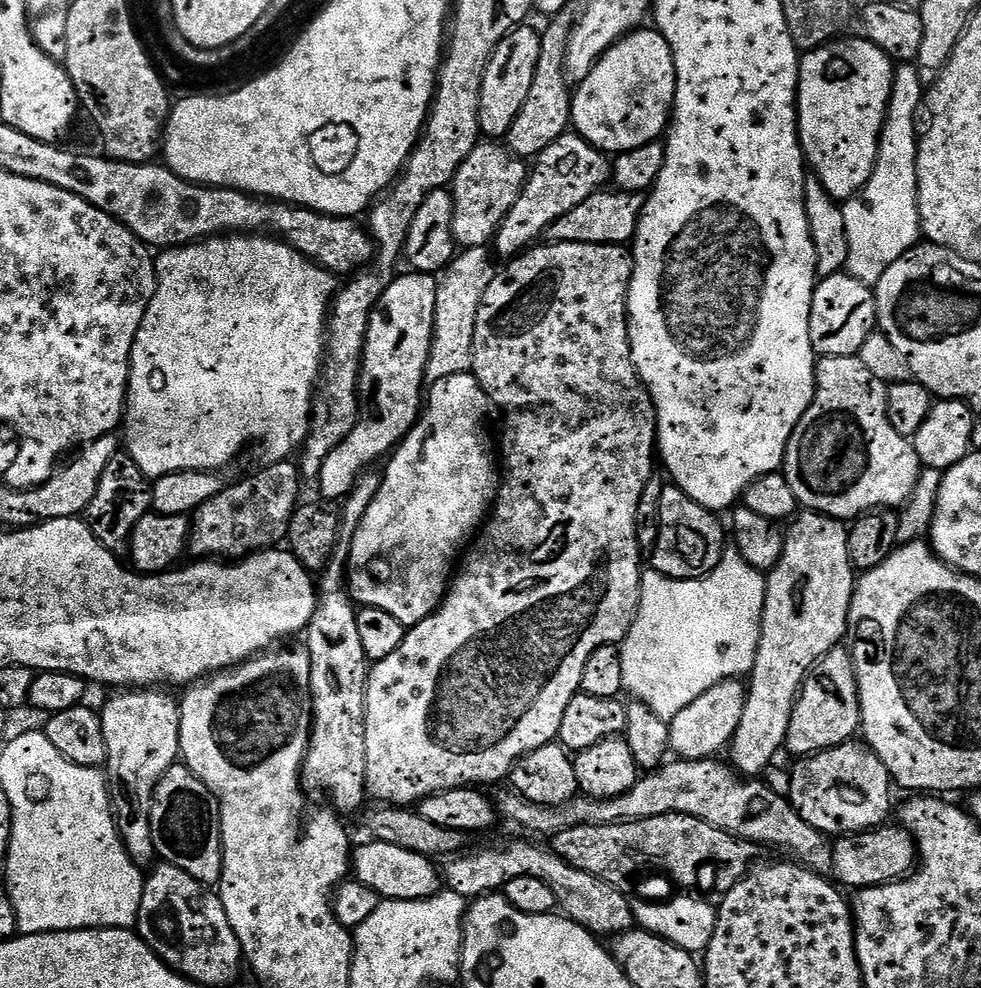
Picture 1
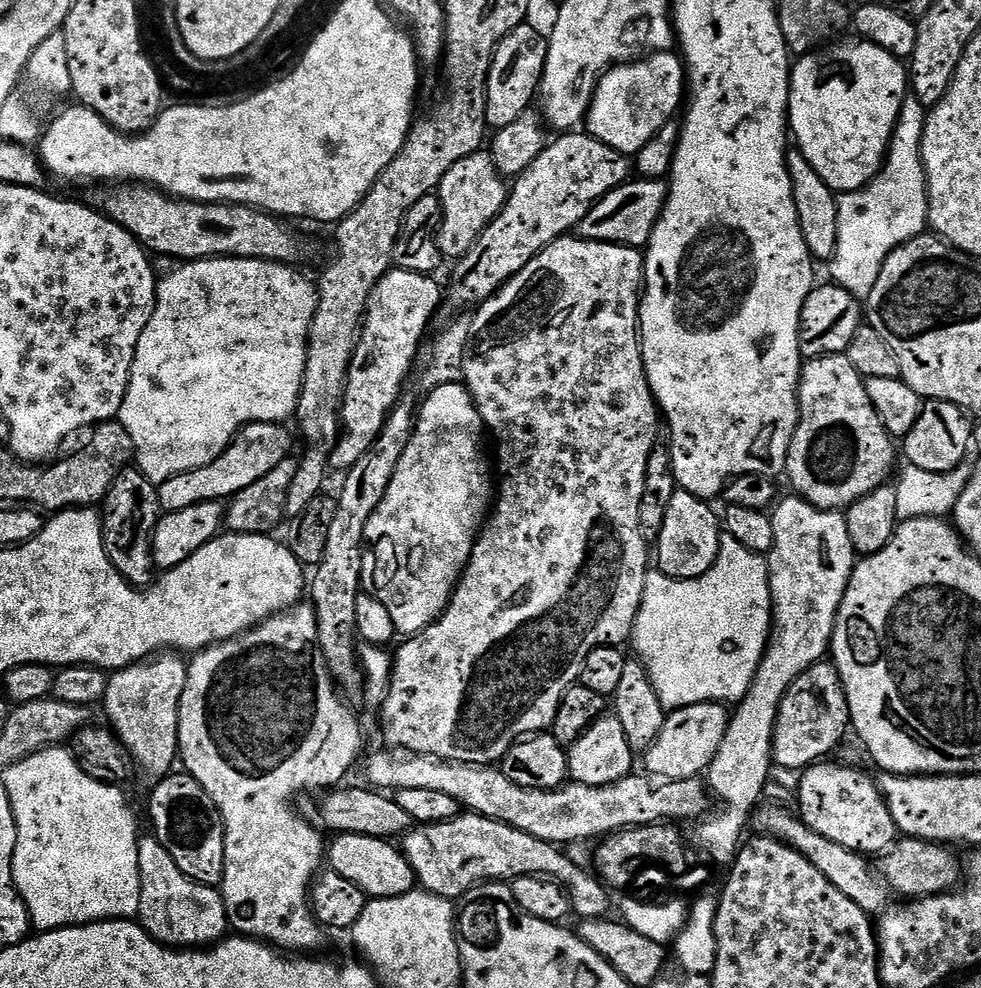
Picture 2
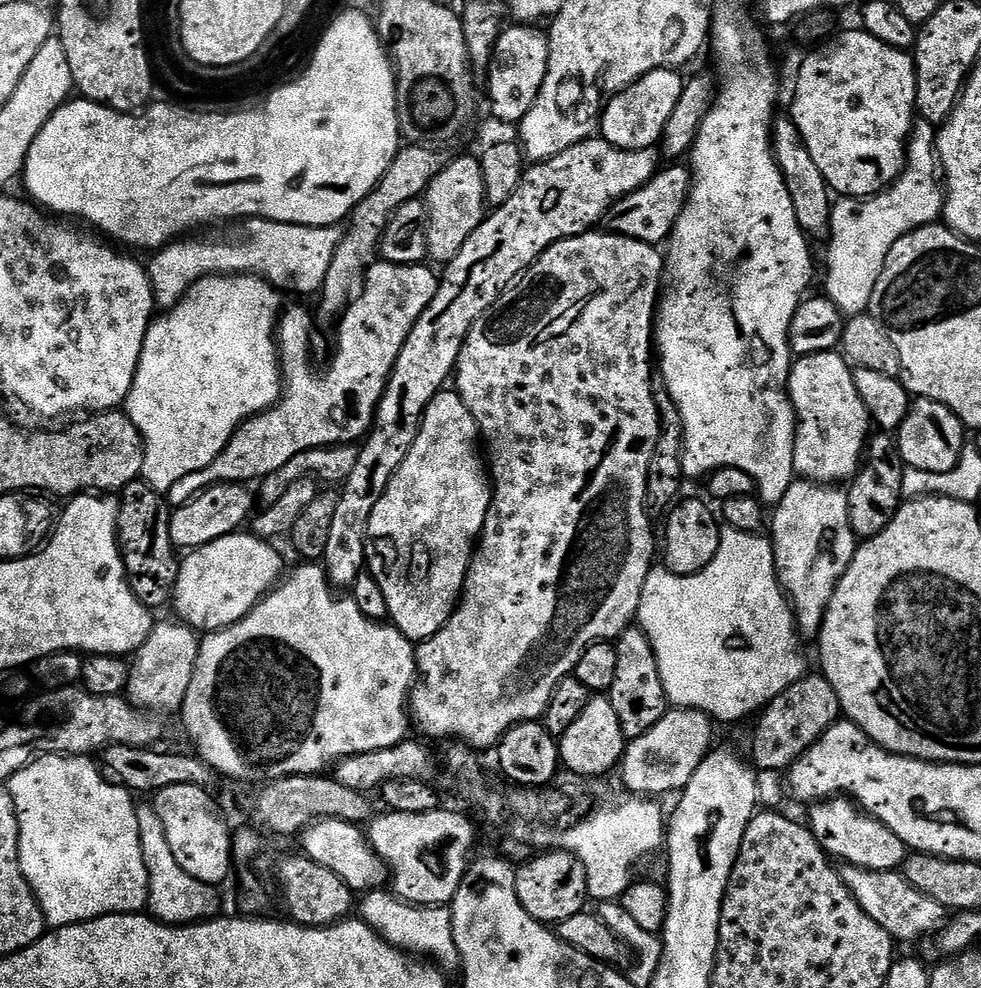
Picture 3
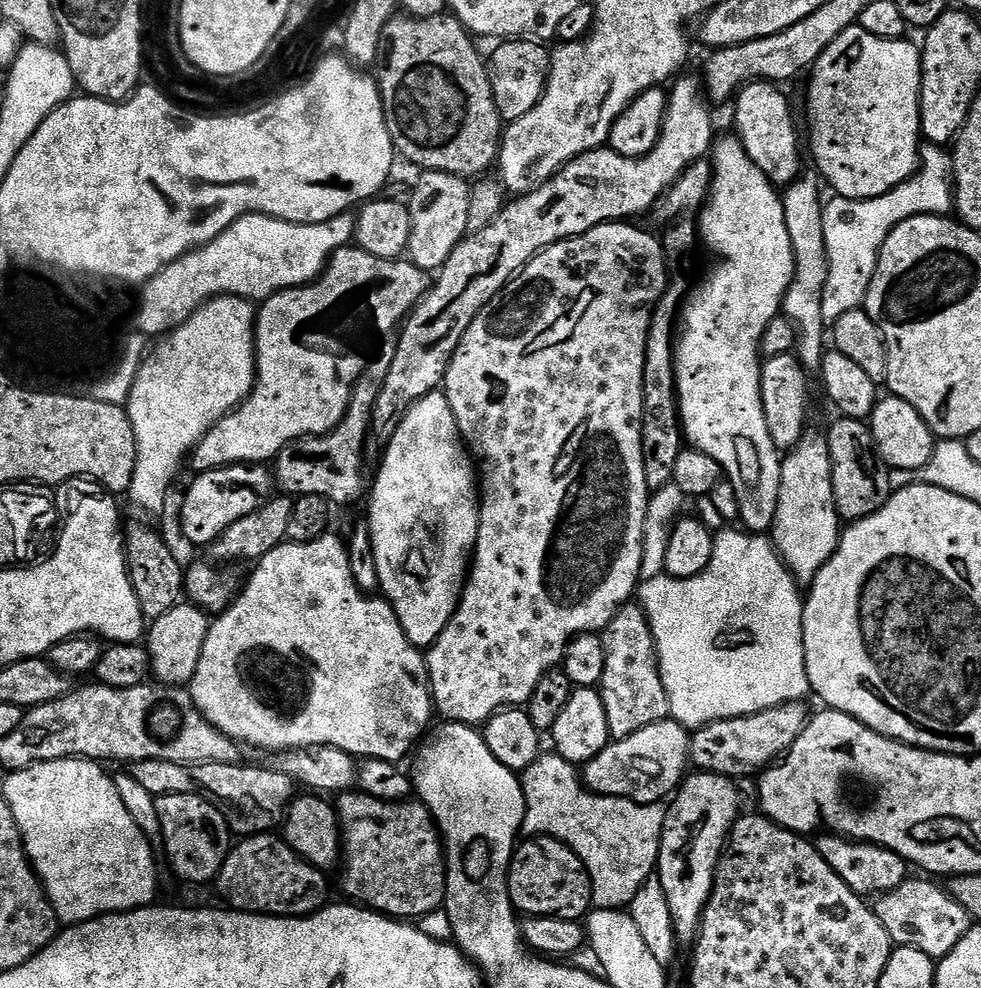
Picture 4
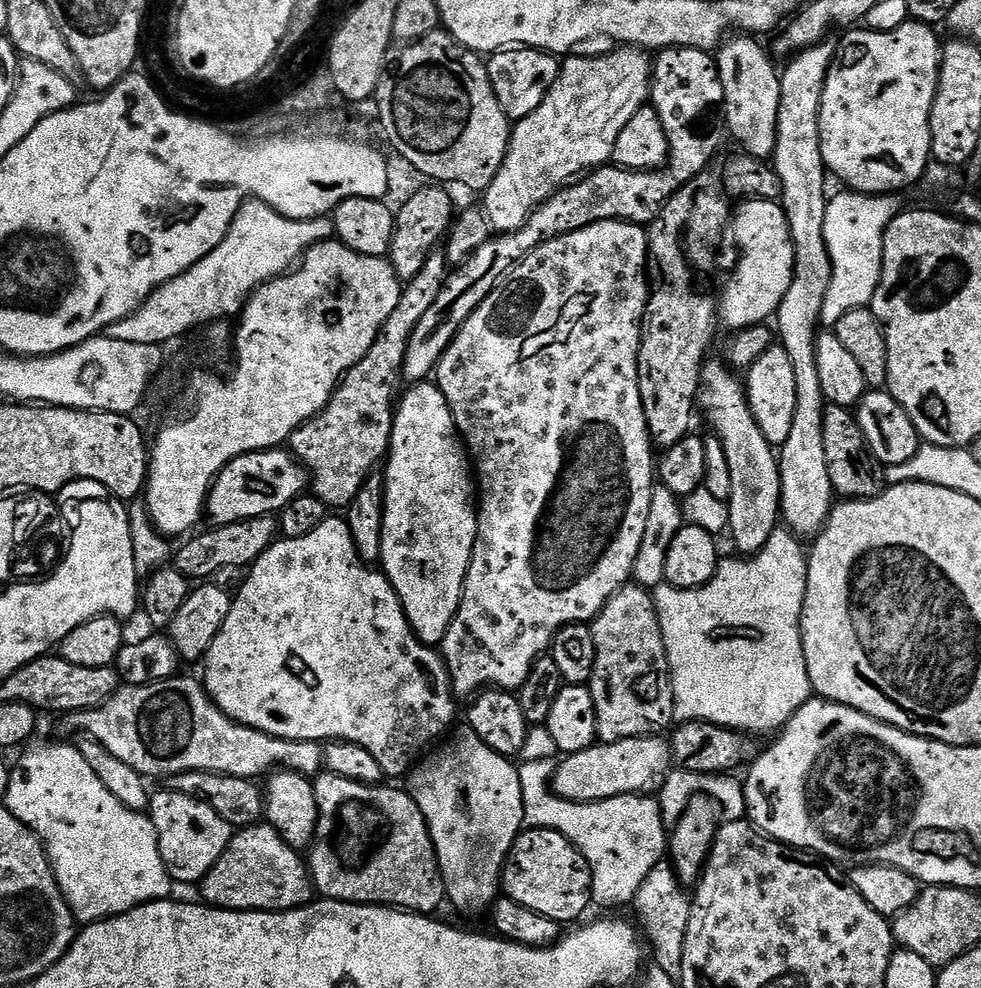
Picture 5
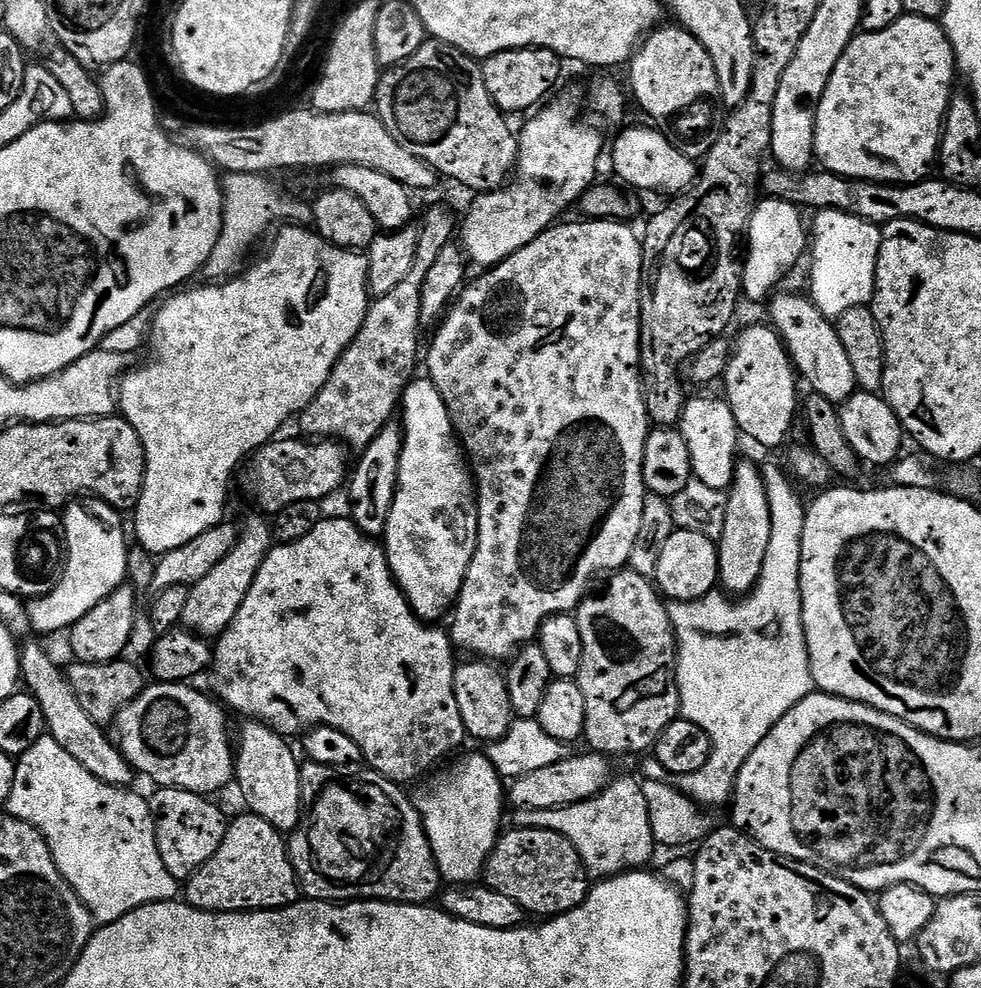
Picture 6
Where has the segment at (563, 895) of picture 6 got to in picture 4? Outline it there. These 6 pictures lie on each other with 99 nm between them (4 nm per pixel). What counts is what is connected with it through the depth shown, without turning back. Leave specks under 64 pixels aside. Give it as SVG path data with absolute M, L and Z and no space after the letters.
M547 835L525 839L513 852L508 867L508 893L517 913L529 916L580 920L593 907L591 876L586 866L570 846Z

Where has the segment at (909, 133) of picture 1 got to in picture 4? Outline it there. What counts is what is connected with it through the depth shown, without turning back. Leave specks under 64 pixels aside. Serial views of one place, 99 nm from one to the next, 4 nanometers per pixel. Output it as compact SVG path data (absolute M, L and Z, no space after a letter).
M921 143L919 169L906 182L894 186L886 194L869 200L847 200L844 196L829 199L824 206L824 233L826 234L826 250L830 262L830 278L826 284L822 298L822 318L825 325L831 326L842 318L842 314L850 314L850 310L861 307L864 299L868 297L868 287L876 273L878 258L890 230L906 218L915 216L946 216L954 208L954 173L952 171L951 155L941 145Z

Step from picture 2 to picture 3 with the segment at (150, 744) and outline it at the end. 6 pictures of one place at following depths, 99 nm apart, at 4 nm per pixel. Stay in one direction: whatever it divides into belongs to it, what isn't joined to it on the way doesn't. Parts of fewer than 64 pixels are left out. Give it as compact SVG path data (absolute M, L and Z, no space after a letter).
M169 618L153 623L146 642L134 653L128 669L126 698L143 712L165 714L179 713L184 707L186 690L190 678L194 678L194 666L198 662L201 637L195 628L189 628L175 619Z

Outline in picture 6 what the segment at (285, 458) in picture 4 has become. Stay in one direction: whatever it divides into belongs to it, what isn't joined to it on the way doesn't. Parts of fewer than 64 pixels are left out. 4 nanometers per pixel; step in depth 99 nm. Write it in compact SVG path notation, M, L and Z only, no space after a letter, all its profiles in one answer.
M436 204L424 216L424 225L418 228L418 250L414 258L414 266L410 274L390 294L379 297L369 307L366 314L366 322L362 322L362 330L354 338L352 345L343 352L330 374L326 378L326 386L318 390L314 402L306 406L298 417L298 423L305 437L308 438L331 438L343 442L349 449L362 450L378 438L378 434L397 415L404 399L404 392L412 383L416 372L416 359L421 359L422 344L420 348L420 311L422 310L422 282L426 282L426 274L430 274L430 266L434 266L434 258L447 244L453 243L455 234L458 232L458 216L455 216L444 204Z

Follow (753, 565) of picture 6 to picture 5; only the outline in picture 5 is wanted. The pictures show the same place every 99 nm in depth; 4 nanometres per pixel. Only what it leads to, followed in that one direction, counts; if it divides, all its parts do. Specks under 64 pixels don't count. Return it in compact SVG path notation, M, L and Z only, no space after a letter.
M705 363L704 372L700 375L700 394L698 404L701 409L708 411L708 420L712 423L715 439L722 442L722 450L726 450L726 462L730 462L730 482L732 493L727 500L729 510L728 528L732 540L740 554L755 554L764 549L770 542L770 534L781 523L780 511L780 461L774 446L766 442L762 430L758 430L758 422L748 405L748 393L745 385L730 371L729 365Z

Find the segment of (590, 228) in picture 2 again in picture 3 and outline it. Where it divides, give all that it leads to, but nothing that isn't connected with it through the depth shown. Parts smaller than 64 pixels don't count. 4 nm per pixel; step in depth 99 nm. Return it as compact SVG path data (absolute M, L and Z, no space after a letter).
M680 162L669 163L661 167L646 186L614 202L614 206L610 206L610 210L604 215L603 227L614 236L634 238L638 242L657 246L663 245L672 235L672 227L676 225L676 220L685 206L688 189L685 165Z

